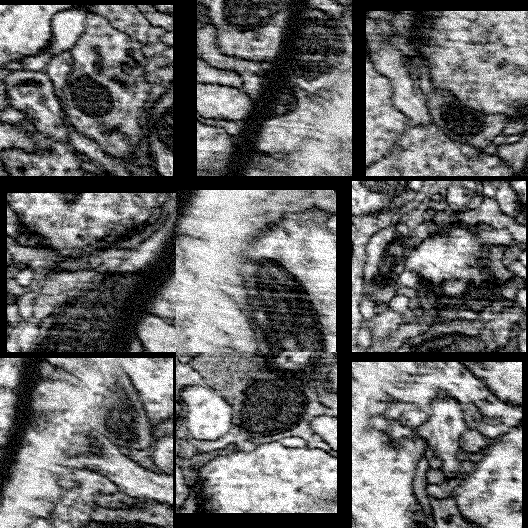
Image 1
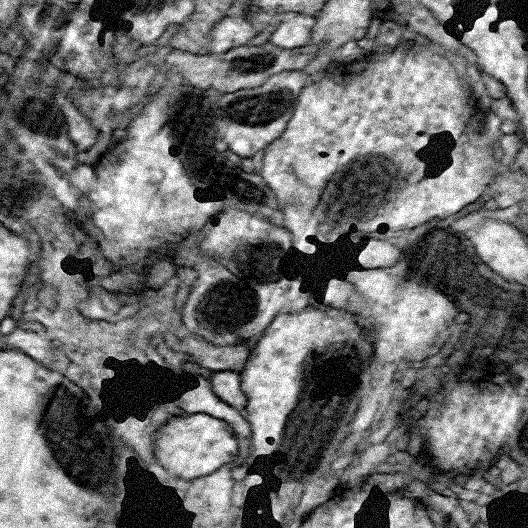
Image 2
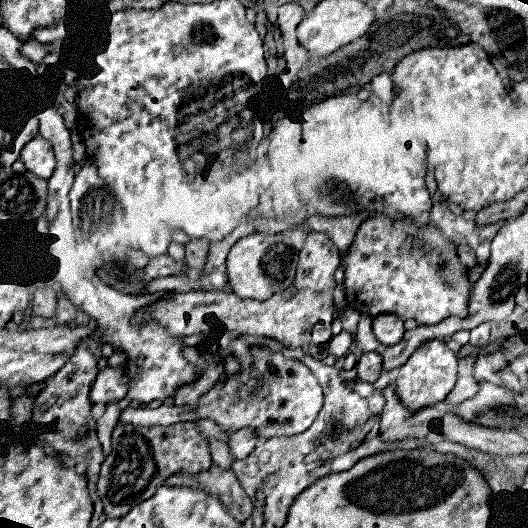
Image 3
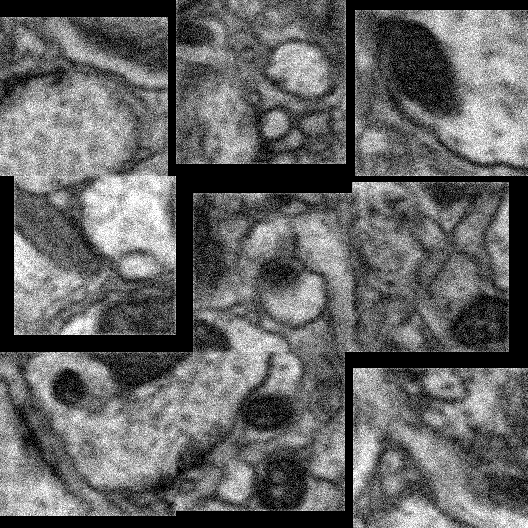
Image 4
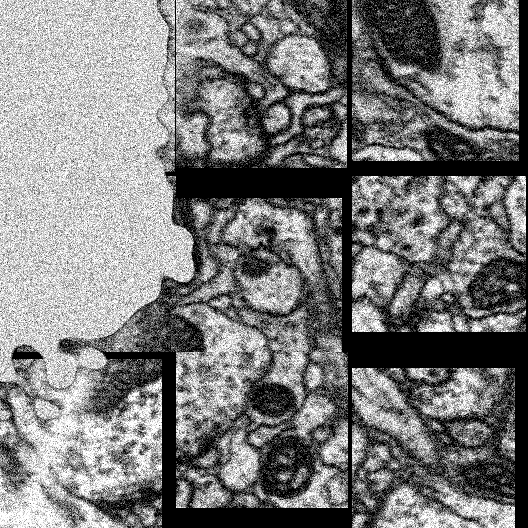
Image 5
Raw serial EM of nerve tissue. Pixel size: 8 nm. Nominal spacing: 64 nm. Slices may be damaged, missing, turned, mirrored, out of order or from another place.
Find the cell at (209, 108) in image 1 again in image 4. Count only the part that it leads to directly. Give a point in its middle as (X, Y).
(137, 266)

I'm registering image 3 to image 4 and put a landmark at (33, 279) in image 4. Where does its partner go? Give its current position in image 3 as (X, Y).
(316, 29)

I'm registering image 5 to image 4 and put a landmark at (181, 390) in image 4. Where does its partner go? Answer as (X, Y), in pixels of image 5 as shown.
(187, 376)

